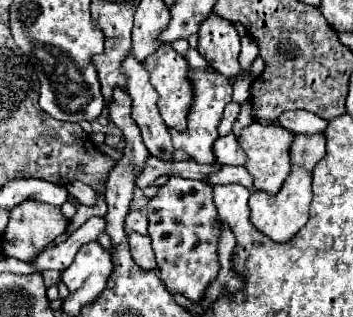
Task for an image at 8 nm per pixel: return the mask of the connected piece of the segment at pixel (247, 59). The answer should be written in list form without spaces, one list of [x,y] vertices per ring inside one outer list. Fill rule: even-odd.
[[[250,35],[242,37],[242,51],[240,51],[240,67],[242,71],[250,71],[250,65],[254,63],[254,59],[258,57],[258,45],[254,43],[254,39]]]

